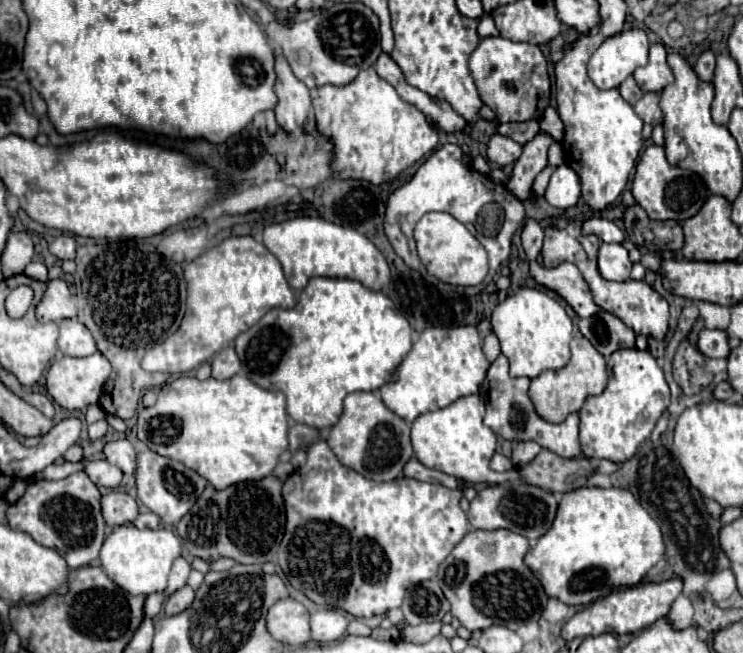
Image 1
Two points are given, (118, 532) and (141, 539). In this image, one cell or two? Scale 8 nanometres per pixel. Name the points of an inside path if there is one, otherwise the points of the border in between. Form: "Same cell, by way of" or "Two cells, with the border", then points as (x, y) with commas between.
Same cell, by way of (129, 533)

